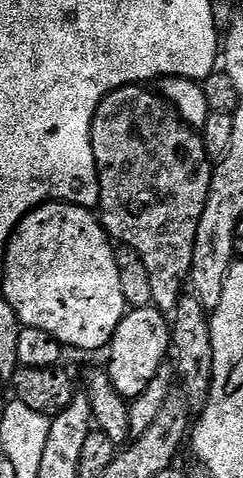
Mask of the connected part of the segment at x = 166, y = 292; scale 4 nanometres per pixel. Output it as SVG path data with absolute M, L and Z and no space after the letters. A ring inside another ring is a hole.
M140 84L118 88L106 95L94 112L92 147L94 148L94 160L96 161L96 178L100 181L98 217L113 243L134 248L134 252L138 252L138 256L142 256L142 264L146 264L146 272L150 276L152 305L158 310L171 312L176 309L176 305L180 302L181 298L185 297L186 287L189 285L192 277L192 261L194 260L194 248L196 247L196 237L198 236L198 224L202 220L202 212L206 208L206 200L208 199L210 184L212 183L214 162L206 152L203 137L193 127L186 125L180 119L180 113L171 104L164 101L159 93L151 94L148 90L151 89L145 88Z

